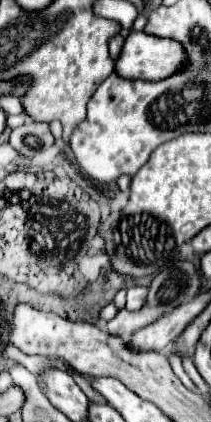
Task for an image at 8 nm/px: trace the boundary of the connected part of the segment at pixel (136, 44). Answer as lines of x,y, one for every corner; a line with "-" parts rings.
131,32
115,60
115,72
129,80
163,80
175,74
185,60
183,48
175,40

